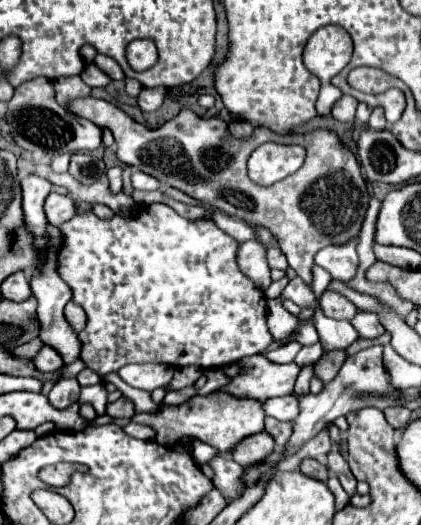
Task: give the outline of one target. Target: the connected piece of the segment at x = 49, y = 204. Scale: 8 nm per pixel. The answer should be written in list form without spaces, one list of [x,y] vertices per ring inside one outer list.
[[[50,192],[48,198],[46,198],[46,204],[44,204],[44,212],[46,212],[46,218],[52,226],[62,226],[66,220],[70,220],[74,214],[76,214],[76,206],[74,206],[74,200],[72,196],[62,196],[58,192]]]

